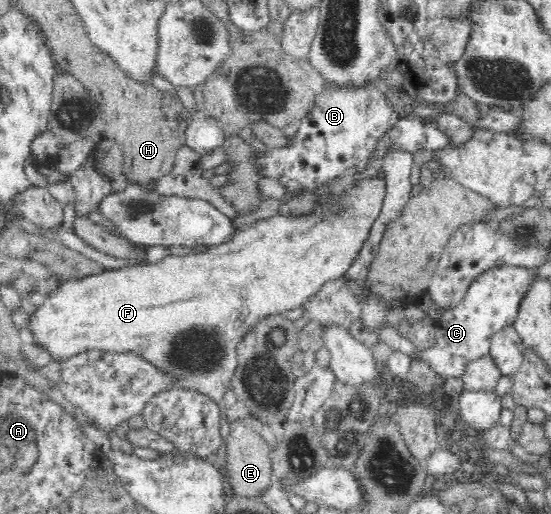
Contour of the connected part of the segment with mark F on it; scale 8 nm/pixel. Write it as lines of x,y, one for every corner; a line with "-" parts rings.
380,172
378,177
355,180
342,199
348,207
344,216
277,214
254,222
250,228
239,230
228,242
202,253
191,252
183,257
168,254
154,264
104,270
97,275
64,281
58,291
48,296
30,315
28,328
36,344
58,362
86,349
140,353
150,363
176,375
179,388
196,389
214,399
222,410
220,434
222,442
226,442
230,425
224,395
237,363
238,341
260,319
294,310
316,294
323,282
344,276
381,211
385,195
382,176

